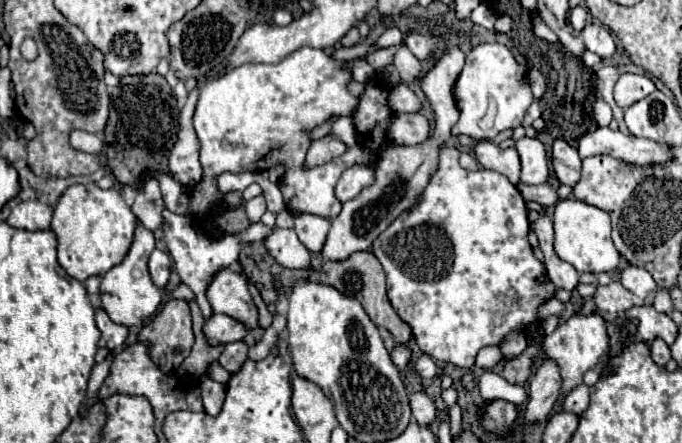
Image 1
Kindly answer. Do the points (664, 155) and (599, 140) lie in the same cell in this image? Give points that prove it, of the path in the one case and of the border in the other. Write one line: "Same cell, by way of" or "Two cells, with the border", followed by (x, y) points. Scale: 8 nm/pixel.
Same cell, by way of (628, 153)

